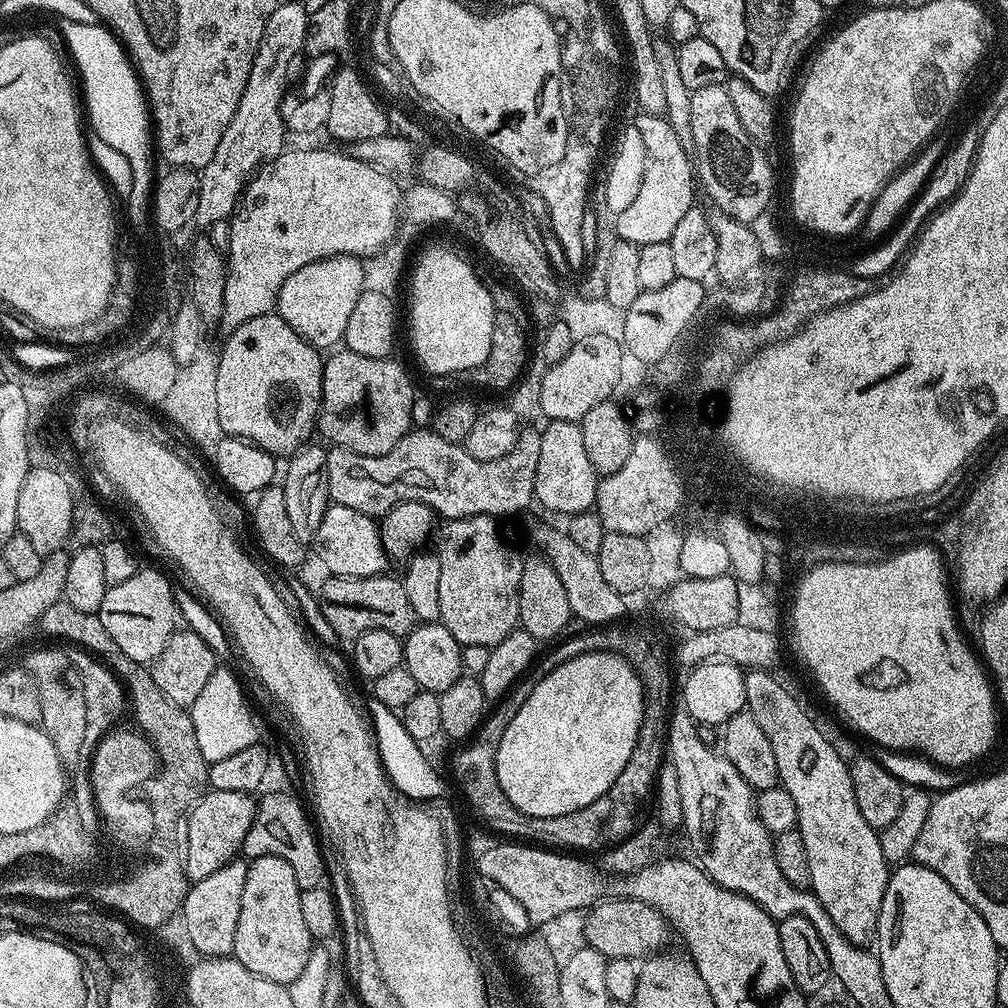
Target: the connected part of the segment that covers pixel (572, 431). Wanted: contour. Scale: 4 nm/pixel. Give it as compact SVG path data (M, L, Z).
M554 420L549 421L546 426L546 430L543 429L542 432L539 468L535 474L535 501L538 504L540 502L552 512L562 514L562 516L576 515L580 512L589 511L595 505L600 478L586 454L581 425L575 421Z

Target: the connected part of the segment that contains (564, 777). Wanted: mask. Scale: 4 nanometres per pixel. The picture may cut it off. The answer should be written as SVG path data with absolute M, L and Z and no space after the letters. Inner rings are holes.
M587 652L562 662L534 686L530 698L522 702L518 714L506 726L502 742L498 742L496 777L502 794L519 812L534 818L554 818L590 806L614 786L622 766L630 762L643 717L644 683L619 652Z

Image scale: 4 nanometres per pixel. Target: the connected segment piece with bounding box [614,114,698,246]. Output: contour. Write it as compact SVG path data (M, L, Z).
M664 116L637 117L634 121L645 143L645 162L649 164L644 187L638 194L637 204L627 207L614 216L616 235L621 240L637 246L650 242L668 242L678 227L678 221L686 214L686 210L694 207L692 195L698 192L698 184L694 179L694 160L678 142L671 124Z

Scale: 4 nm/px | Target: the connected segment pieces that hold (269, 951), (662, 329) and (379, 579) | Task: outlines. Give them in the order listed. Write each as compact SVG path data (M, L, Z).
M258 856L248 864L246 870L246 886L242 886L242 910L238 910L238 930L234 934L234 950L232 956L246 970L258 974L262 978L270 978L270 982L290 985L302 970L306 970L306 962L310 958L314 941L310 930L306 930L306 922L302 919L301 889L294 882L294 869L286 858L277 856Z
M677 276L670 286L662 286L662 290L640 291L638 298L634 298L626 310L623 347L647 366L654 365L670 346L678 342L678 336L699 314L704 304L704 287L701 281Z
M389 574L354 578L353 576L331 576L323 586L318 601L324 620L341 636L345 642L351 642L357 636L366 634L366 630L390 630L398 637L405 637L418 621L414 609L406 599L403 579L396 580Z

